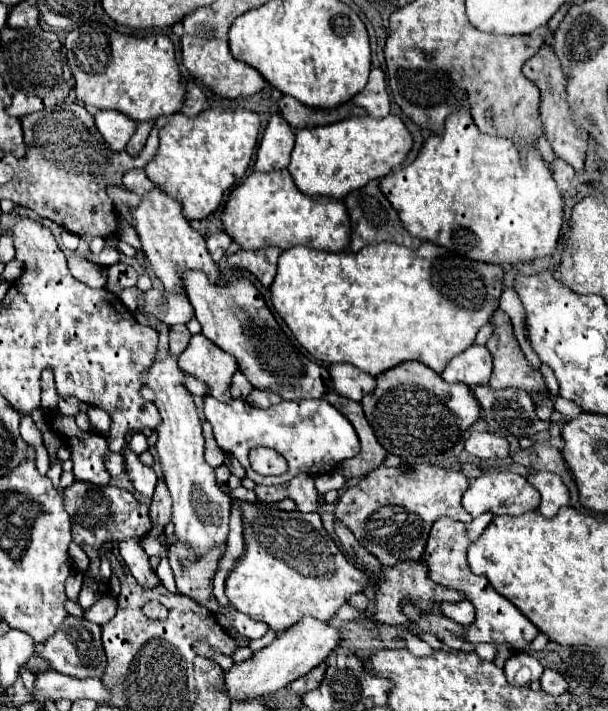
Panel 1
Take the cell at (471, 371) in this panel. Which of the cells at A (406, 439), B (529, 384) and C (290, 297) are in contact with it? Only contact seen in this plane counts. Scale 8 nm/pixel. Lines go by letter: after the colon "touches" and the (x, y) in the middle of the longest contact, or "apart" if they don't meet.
A: touches (453, 382)
B: touches (492, 362)
C: touches (456, 355)

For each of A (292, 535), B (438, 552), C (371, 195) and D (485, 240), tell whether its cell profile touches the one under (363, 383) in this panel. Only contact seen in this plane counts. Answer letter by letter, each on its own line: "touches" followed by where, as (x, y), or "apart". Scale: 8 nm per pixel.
A: apart
B: apart
C: apart
D: apart

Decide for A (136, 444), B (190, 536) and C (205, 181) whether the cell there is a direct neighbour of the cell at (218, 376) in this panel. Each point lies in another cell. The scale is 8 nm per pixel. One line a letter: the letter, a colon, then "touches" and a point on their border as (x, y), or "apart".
A: apart
B: touches (180, 367)
C: apart

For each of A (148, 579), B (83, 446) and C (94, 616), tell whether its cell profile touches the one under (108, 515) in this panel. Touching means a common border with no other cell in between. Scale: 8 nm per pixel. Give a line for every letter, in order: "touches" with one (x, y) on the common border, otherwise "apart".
A: touches (129, 536)
B: touches (92, 483)
C: touches (96, 599)

